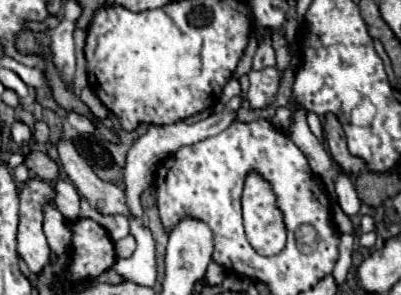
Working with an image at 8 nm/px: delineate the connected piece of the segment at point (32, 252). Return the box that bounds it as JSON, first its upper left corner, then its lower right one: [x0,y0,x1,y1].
[18,179,54,273]

